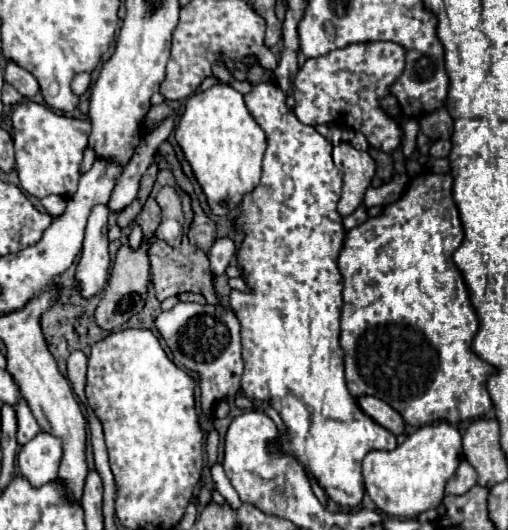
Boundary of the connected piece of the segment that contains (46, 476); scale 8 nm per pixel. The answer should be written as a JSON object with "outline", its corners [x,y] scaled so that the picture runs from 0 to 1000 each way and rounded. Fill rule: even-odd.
{"outline":[[[79,815],[55,838],[43,842],[35,857],[35,879],[43,898],[67,917],[79,921],[114,898],[114,875],[122,864],[118,826]]]}

